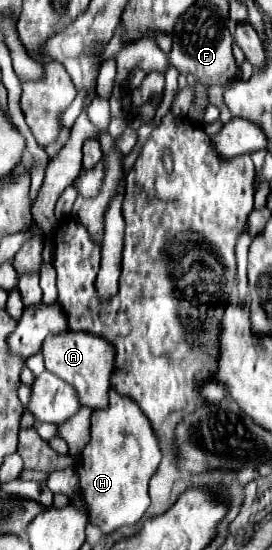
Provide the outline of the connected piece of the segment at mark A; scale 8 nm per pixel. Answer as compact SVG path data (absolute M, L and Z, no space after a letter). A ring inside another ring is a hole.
M64 331L60 335L48 335L42 345L46 369L74 385L80 395L80 403L92 409L108 407L108 391L112 379L112 347L104 343L104 339L96 339L96 335L88 335L86 331Z

